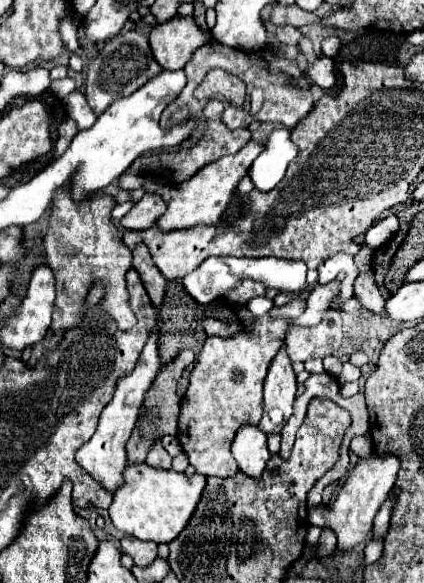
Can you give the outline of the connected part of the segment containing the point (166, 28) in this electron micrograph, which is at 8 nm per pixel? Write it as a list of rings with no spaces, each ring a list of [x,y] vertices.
[[[175,16],[163,24],[155,24],[149,34],[153,56],[163,70],[183,68],[191,54],[207,40],[209,32],[201,32],[193,16]]]

